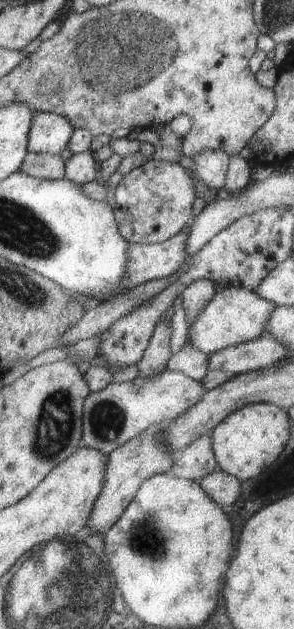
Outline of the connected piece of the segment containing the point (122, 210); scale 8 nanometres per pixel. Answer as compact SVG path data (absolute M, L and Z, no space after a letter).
M153 158L125 174L123 180L115 186L116 208L113 209L122 236L129 243L161 243L182 232L184 227L188 228L188 220L192 216L192 204L196 200L196 180L194 174L180 163Z

